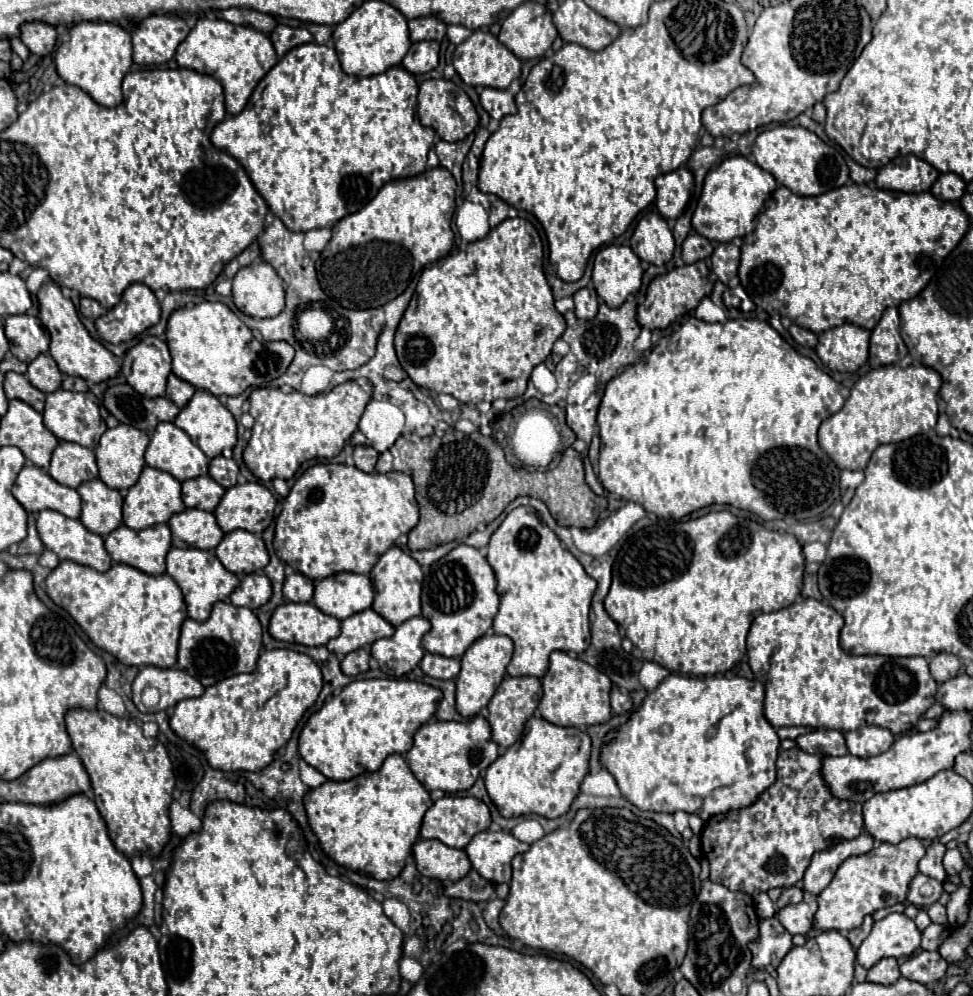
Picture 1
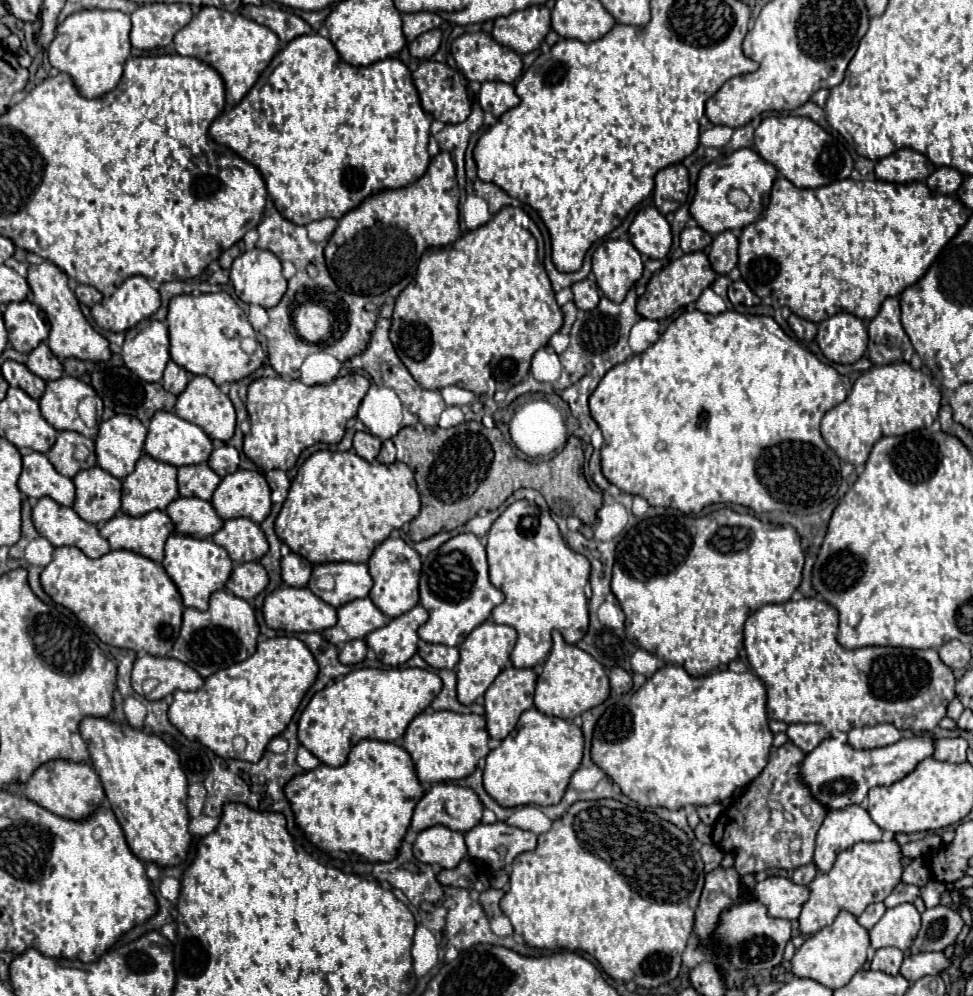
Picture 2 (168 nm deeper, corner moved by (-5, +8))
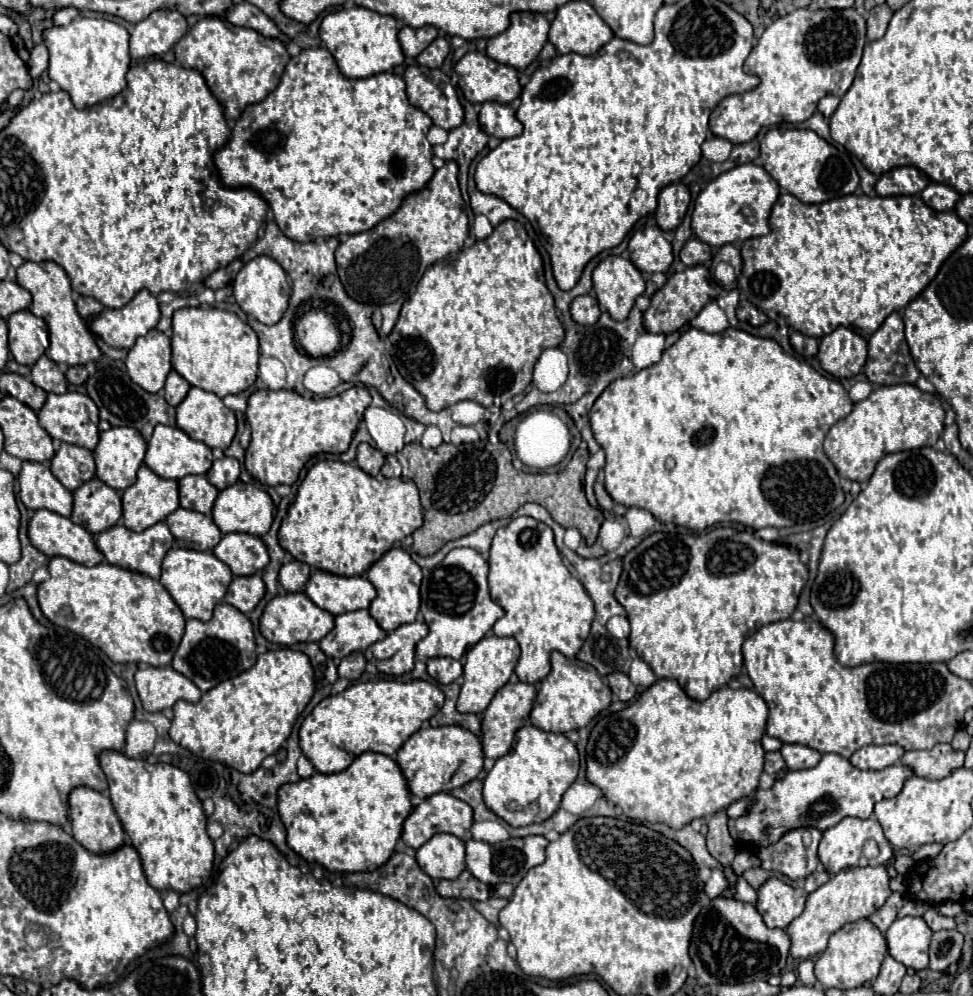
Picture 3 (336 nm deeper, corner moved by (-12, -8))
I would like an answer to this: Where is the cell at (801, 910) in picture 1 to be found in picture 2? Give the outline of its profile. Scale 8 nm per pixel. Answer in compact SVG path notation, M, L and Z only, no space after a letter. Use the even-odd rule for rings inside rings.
M772 876L756 884L754 896L768 908L768 916L798 922L800 908L804 906L804 900L808 900L808 888L798 886L788 878Z

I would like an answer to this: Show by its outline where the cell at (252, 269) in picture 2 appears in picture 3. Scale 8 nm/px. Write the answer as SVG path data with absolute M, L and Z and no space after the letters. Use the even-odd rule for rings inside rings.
M257 256L253 260L249 260L247 264L243 264L243 268L239 270L235 282L233 282L233 296L237 300L237 304L241 306L241 310L247 316L257 318L261 324L277 324L283 316L283 312L287 310L287 302L291 296L291 286L287 282L287 274L285 270L269 256Z

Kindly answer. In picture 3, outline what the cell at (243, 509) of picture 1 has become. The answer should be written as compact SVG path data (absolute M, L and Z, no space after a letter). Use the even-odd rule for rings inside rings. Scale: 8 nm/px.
M235 482L231 488L225 488L219 492L215 504L213 504L213 520L217 528L223 534L229 532L245 532L253 536L263 536L269 532L271 522L273 522L273 500L269 494L253 484L245 482Z

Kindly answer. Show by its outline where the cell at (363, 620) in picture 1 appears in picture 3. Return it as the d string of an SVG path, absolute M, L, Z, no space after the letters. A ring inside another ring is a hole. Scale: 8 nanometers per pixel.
M355 610L335 616L335 628L319 640L319 648L331 658L343 658L355 650L367 650L385 636L367 610Z

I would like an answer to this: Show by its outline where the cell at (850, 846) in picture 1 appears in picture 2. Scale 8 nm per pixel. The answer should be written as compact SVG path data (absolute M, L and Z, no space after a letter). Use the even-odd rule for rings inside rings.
M848 806L840 810L828 810L814 850L814 864L820 874L830 872L840 850L854 846L856 842L876 842L882 840L882 830L870 814L860 806Z

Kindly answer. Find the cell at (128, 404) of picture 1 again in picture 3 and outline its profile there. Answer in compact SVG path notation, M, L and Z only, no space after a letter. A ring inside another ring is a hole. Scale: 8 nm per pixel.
M99 366L93 376L85 382L87 396L97 404L99 418L107 420L111 426L131 426L137 428L145 440L151 438L153 428L157 424L169 424L175 426L175 408L169 408L165 398L161 394L151 394L139 388L127 372L115 368L115 366Z

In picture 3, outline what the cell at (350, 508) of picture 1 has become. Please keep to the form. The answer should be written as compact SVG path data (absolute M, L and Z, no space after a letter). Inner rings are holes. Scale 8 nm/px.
M321 460L313 464L299 484L297 496L289 506L287 516L279 528L279 544L291 552L299 562L309 564L317 570L327 570L339 576L361 576L373 566L397 540L413 534L423 524L423 510L419 502L419 490L409 478L373 478L363 472L359 466L339 462L339 460Z

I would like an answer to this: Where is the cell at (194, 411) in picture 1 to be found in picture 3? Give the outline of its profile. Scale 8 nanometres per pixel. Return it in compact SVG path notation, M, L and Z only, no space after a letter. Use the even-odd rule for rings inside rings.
M191 388L177 406L177 428L209 448L225 450L235 436L237 422L219 396Z

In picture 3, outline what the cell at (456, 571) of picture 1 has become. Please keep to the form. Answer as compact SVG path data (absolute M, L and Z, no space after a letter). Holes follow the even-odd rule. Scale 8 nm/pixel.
M455 548L443 558L441 564L437 564L433 570L423 572L421 614L429 626L429 634L417 642L417 656L447 656L461 660L465 652L475 646L505 614L503 608L489 596L487 572L487 560L473 548Z

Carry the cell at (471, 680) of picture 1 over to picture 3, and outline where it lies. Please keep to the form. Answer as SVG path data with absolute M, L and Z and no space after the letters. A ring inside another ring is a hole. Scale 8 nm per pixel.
M491 634L479 640L475 646L471 646L463 662L463 684L461 684L461 694L457 700L457 710L481 714L493 700L495 692L509 680L517 660L519 660L519 644L515 642L515 638L499 638Z

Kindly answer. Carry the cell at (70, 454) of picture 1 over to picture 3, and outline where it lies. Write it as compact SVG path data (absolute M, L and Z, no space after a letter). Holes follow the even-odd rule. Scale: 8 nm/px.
M63 442L51 460L51 472L67 490L73 492L95 476L93 454L87 448Z

